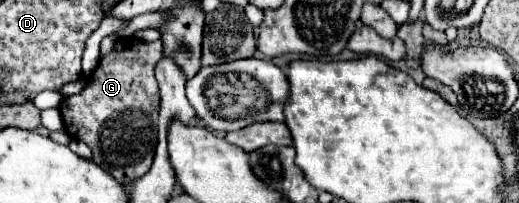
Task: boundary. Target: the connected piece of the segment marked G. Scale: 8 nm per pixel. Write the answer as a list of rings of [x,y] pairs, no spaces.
[[[138,41],[138,51],[114,47],[104,55],[88,77],[86,87],[62,99],[60,113],[72,139],[84,141],[92,149],[92,161],[108,171],[120,185],[134,183],[152,167],[158,139],[160,91],[154,79],[154,65],[162,57],[162,41]]]

